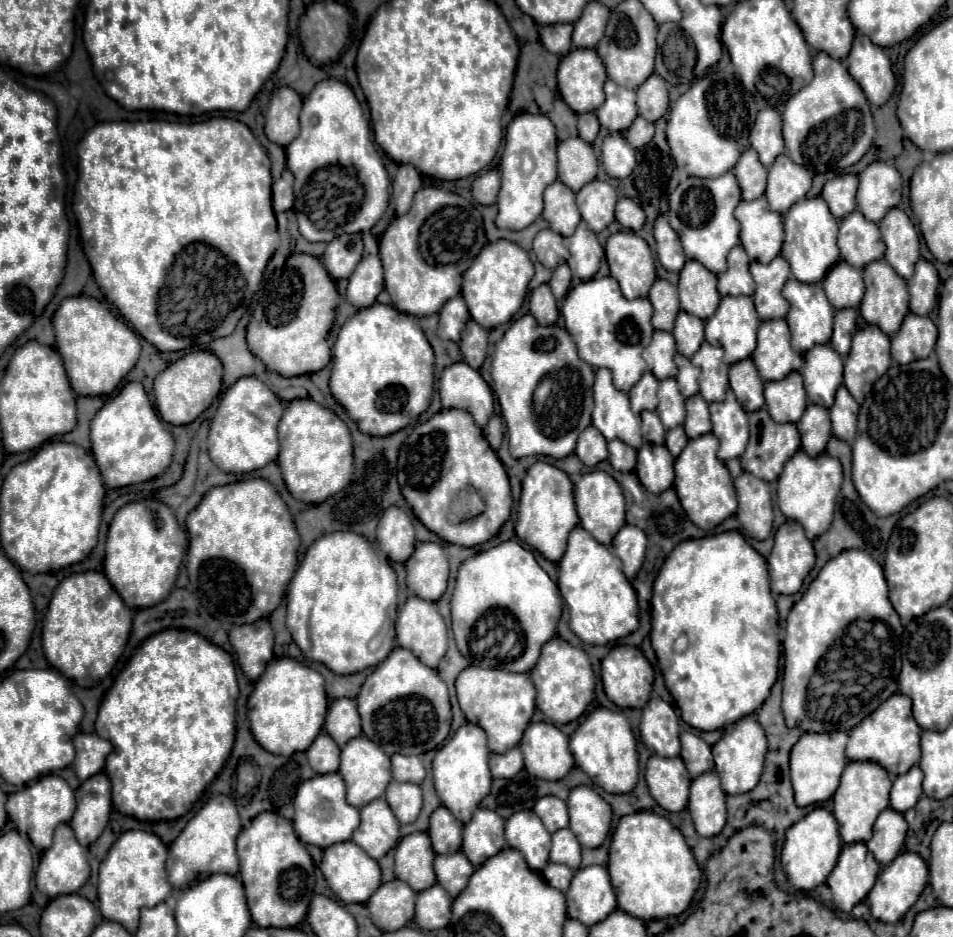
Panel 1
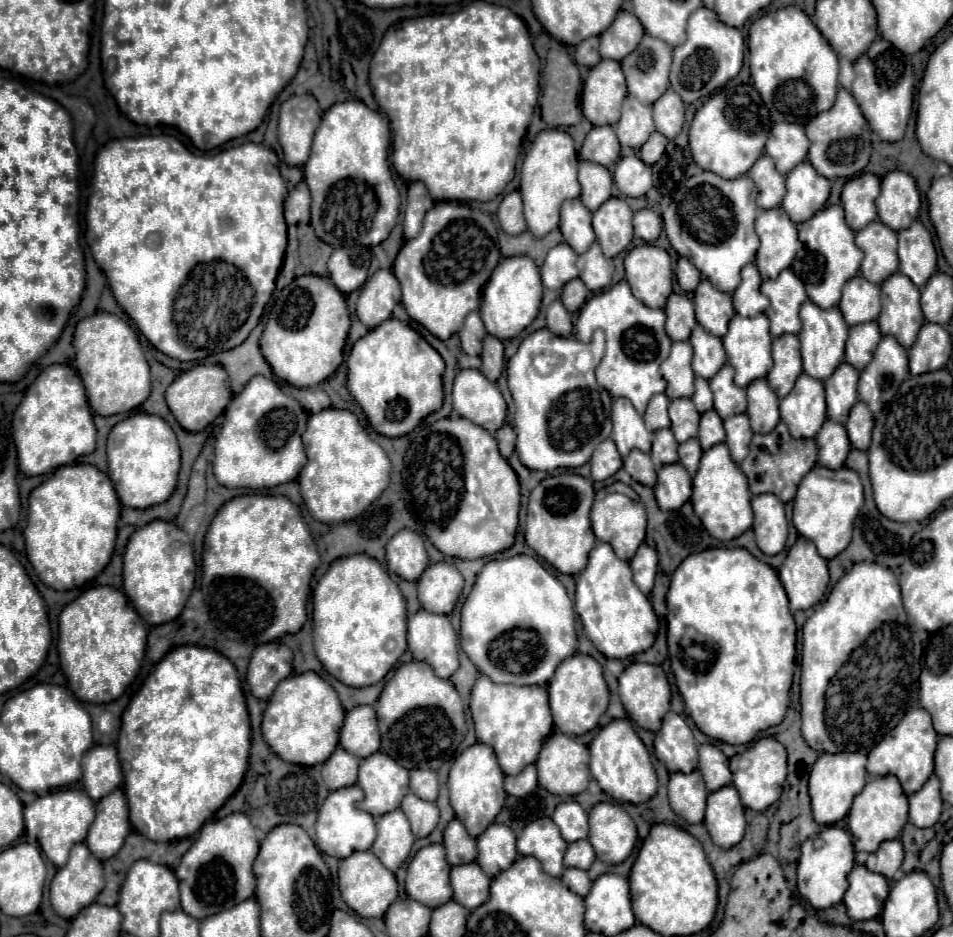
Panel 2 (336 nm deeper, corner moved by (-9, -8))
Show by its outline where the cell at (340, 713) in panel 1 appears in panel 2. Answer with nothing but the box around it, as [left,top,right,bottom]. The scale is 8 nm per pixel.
[339,706,379,758]

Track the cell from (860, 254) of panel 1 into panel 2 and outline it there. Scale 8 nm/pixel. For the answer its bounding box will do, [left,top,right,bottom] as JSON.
[855,220,897,282]

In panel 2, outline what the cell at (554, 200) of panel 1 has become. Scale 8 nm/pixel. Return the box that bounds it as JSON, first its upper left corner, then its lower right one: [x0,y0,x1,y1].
[559,198,595,254]

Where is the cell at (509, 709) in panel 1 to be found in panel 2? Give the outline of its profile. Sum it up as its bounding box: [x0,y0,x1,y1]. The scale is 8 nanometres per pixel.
[471,674,553,776]

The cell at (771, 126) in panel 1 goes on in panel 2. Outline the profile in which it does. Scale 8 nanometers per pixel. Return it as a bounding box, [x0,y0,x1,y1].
[765,122,809,174]

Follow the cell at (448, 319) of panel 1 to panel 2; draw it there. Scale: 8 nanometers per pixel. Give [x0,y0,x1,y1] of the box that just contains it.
[459,312,487,356]

